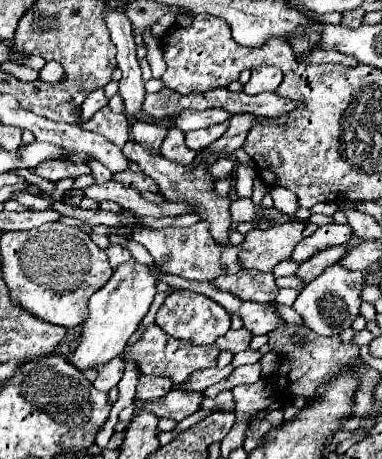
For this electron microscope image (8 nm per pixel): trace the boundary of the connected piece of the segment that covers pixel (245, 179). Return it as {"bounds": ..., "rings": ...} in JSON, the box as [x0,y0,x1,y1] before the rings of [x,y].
{"bounds":[234,164,257,198],"rings":[[[239,164],[234,181],[236,193],[240,198],[251,198],[256,176],[257,171],[253,164]]]}

